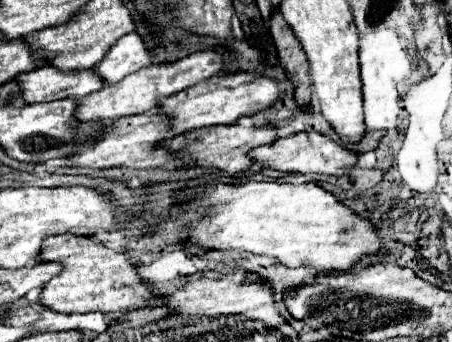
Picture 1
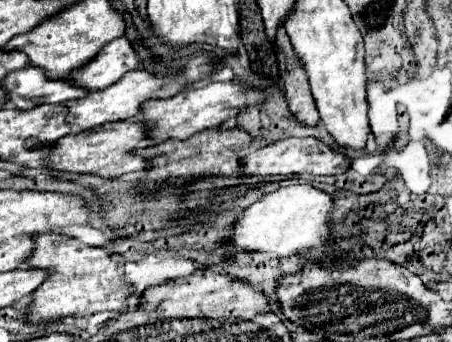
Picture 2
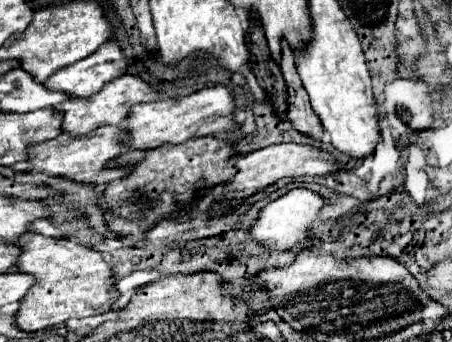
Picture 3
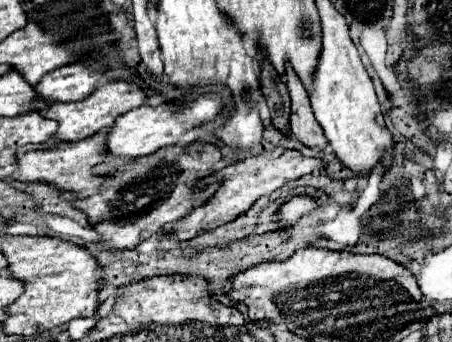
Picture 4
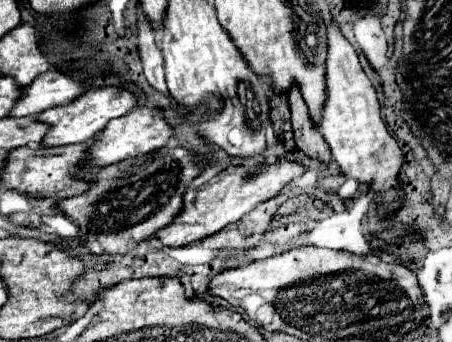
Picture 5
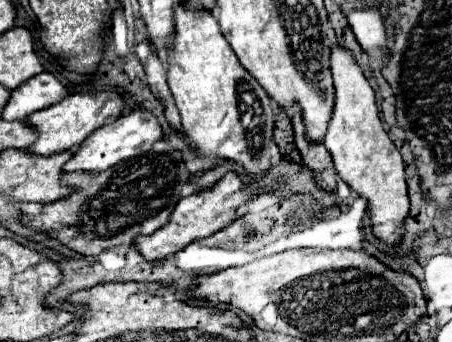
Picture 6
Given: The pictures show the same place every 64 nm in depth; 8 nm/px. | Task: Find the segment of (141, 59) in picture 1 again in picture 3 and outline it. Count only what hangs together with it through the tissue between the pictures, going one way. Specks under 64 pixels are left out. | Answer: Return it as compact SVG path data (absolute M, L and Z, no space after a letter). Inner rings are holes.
M116 42L102 44L92 56L78 60L72 66L56 70L44 86L56 92L64 92L70 98L88 98L108 82L126 72L126 58Z

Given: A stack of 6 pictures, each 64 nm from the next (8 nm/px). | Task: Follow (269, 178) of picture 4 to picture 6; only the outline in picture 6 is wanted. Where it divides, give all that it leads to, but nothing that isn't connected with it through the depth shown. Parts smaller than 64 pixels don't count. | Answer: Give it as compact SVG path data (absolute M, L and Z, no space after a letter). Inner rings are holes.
M228 172L214 188L210 188L206 192L200 192L200 194L190 194L188 198L182 198L176 204L174 212L170 214L168 222L160 230L156 230L154 234L150 234L150 236L136 236L134 238L134 246L142 254L142 258L148 260L148 262L164 260L164 258L176 254L178 250L186 248L188 244L192 244L192 242L196 242L200 238L212 236L220 228L228 226L234 220L236 210L242 204L246 204L252 198L254 192L258 192L258 186L244 184L236 174Z

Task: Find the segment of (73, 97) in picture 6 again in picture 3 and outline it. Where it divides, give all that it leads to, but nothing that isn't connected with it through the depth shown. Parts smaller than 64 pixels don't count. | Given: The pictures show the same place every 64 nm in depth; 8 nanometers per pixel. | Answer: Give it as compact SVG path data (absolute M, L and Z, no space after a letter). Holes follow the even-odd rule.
M124 74L108 84L104 84L104 88L90 96L90 98L74 98L74 100L66 100L66 102L60 102L56 104L56 112L60 112L64 116L62 120L62 130L66 134L72 134L72 136L84 136L84 134L90 134L92 130L96 130L98 126L106 126L106 124L112 124L112 126L118 126L122 124L122 120L128 116L130 108L134 104L140 104L140 102L154 102L158 98L164 98L162 92L154 92L154 88L146 82L142 82L138 76L130 76L130 74Z

